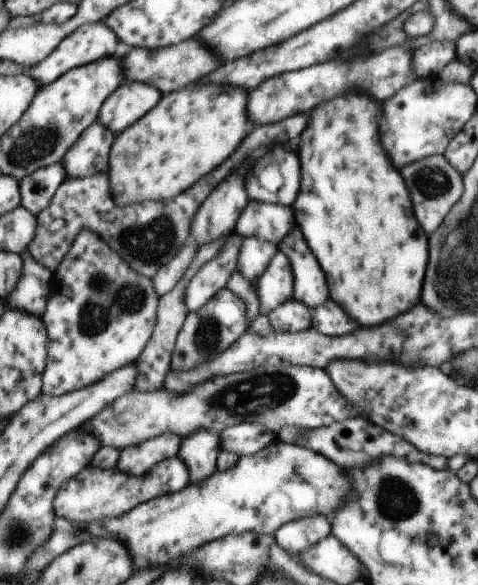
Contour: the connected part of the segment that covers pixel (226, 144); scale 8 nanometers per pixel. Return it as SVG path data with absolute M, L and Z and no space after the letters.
M197 82L180 91L162 96L143 118L114 138L108 160L109 190L116 205L126 207L147 201L168 201L185 192L214 168L223 164L235 152L254 126L246 112L248 93L229 84Z

